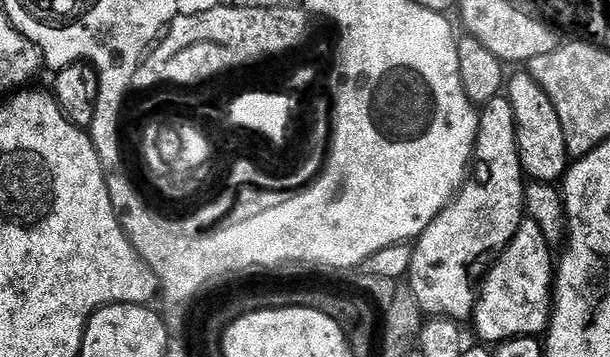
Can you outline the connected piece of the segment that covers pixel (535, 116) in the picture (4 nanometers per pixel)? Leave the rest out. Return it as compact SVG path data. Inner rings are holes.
M521 73L507 80L506 97L514 109L516 122L516 144L520 150L520 164L524 166L524 174L529 180L538 183L556 185L563 180L569 166L570 156L566 149L562 121L554 102L533 81L527 73Z

